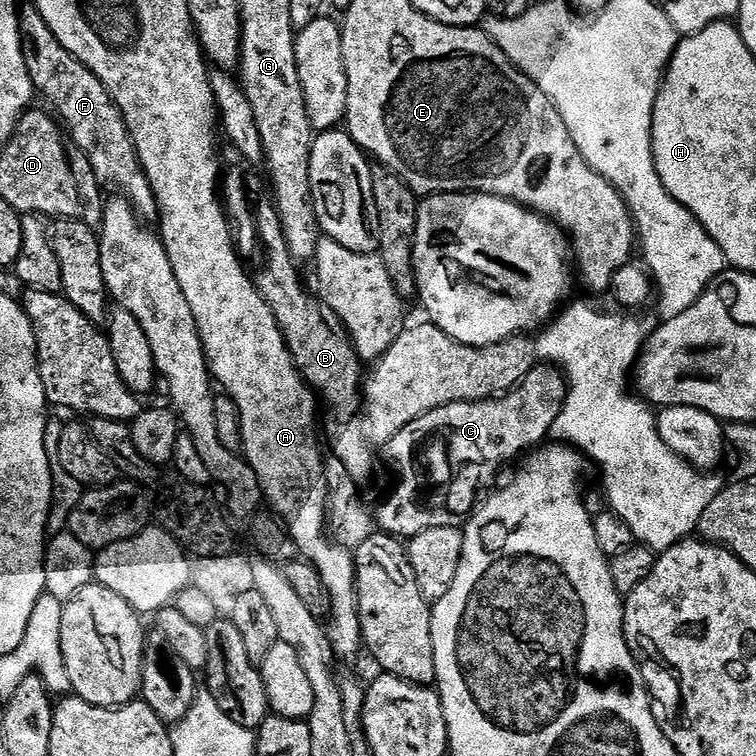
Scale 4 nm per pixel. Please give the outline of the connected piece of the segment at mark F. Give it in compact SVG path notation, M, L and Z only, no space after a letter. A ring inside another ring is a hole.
M28 2L25 8L23 5L19 14L22 54L26 58L26 70L32 79L33 89L52 103L51 111L66 129L70 140L72 135L71 143L90 158L90 166L94 166L94 174L98 174L101 185L112 187L119 195L125 196L141 220L155 221L158 209L154 190L146 178L144 167L140 165L136 147L118 106L112 101L112 95L87 66L78 62L78 58L74 58L58 38L54 38L54 30L46 26L46 18L42 18L35 3Z

